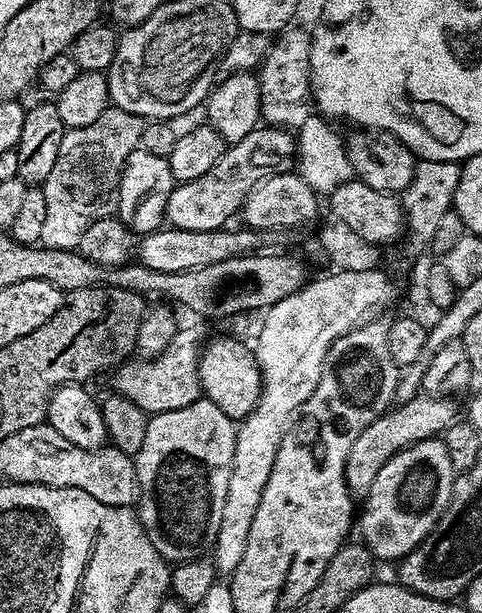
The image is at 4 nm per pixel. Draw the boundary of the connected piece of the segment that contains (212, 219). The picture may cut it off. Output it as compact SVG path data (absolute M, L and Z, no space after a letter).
M252 131L244 136L244 140L229 145L204 176L175 185L166 209L166 222L176 229L195 232L223 229L229 223L226 221L241 211L246 197L270 177L266 172L270 162L280 162L280 154L274 151L274 134L256 134Z

